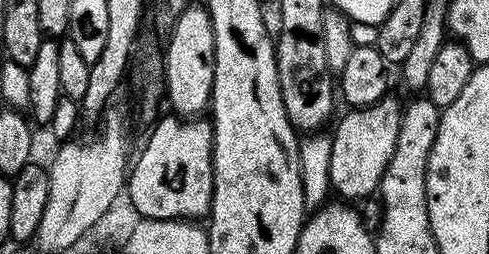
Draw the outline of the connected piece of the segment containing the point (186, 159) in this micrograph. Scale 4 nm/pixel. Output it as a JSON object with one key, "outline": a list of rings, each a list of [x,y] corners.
{"outline":[[[170,116],[161,118],[152,127],[139,158],[136,161],[134,158],[125,186],[126,196],[131,196],[131,205],[139,212],[138,216],[149,221],[206,218],[210,214],[213,199],[213,131],[210,120]]]}

